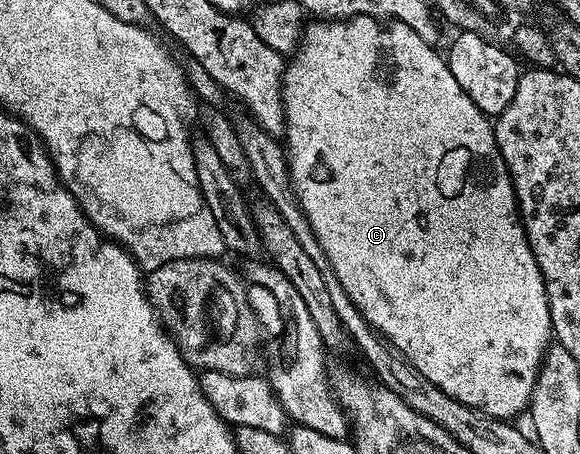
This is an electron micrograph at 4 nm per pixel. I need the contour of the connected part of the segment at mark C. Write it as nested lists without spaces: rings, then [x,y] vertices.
[[[367,16],[347,18],[344,20],[310,21],[308,25],[306,25],[304,34],[301,36],[301,44],[298,46],[296,54],[292,55],[291,61],[285,67],[285,79],[281,81],[281,95],[283,96],[283,108],[285,109],[283,145],[289,161],[289,179],[293,185],[297,203],[303,208],[303,212],[307,216],[307,220],[319,240],[319,244],[323,244],[323,252],[327,252],[330,271],[335,276],[339,276],[339,284],[343,284],[347,296],[351,296],[355,308],[359,308],[359,312],[363,312],[366,320],[372,324],[383,337],[391,340],[391,344],[395,344],[395,348],[399,348],[399,352],[403,352],[403,356],[407,356],[410,364],[415,368],[419,368],[419,372],[423,372],[423,376],[427,376],[427,380],[431,380],[431,384],[435,384],[435,388],[443,388],[443,392],[447,392],[447,396],[459,400],[459,404],[469,406],[471,409],[477,410],[489,418],[513,420],[516,414],[524,415],[526,411],[528,411],[530,402],[533,401],[533,389],[535,388],[537,373],[541,370],[545,361],[545,351],[549,349],[551,339],[554,337],[551,308],[547,300],[545,281],[541,275],[541,269],[535,260],[535,256],[531,252],[531,244],[525,235],[525,225],[521,222],[521,215],[517,208],[515,188],[509,175],[509,169],[503,160],[500,148],[497,147],[495,132],[493,131],[493,122],[491,121],[490,115],[484,114],[479,108],[475,108],[475,100],[471,100],[471,96],[467,96],[467,92],[463,92],[463,88],[459,88],[459,80],[455,80],[455,76],[451,76],[449,63],[443,57],[442,51],[440,54],[440,52],[436,50],[437,48],[434,43],[423,40],[411,28],[407,28],[407,24],[403,24],[402,22],[390,21],[388,24],[382,24],[378,19],[368,18]]]

